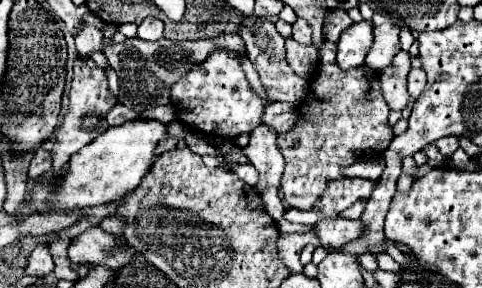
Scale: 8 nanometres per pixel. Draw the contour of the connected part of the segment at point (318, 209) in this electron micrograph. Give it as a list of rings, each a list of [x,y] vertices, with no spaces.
[[[347,178],[341,182],[331,182],[329,190],[323,194],[323,198],[311,208],[311,210],[295,210],[289,208],[285,212],[285,220],[289,222],[301,222],[301,224],[313,224],[323,218],[339,216],[341,210],[349,208],[359,198],[369,198],[375,182],[365,178]]]

